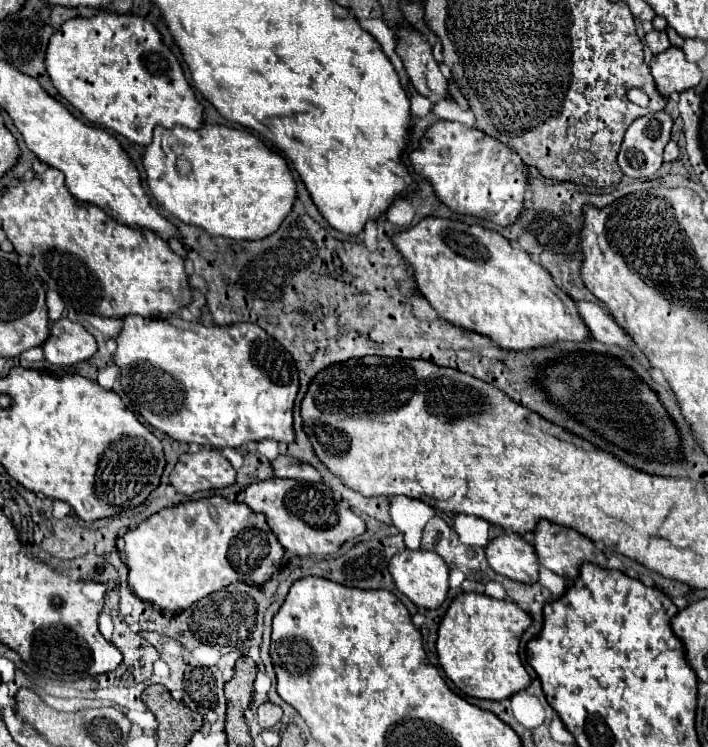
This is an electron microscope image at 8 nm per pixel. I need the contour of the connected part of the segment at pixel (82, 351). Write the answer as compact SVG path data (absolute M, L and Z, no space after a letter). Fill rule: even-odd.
M62 318L52 324L50 338L44 342L44 356L50 364L72 366L92 358L98 350L96 338L80 322Z

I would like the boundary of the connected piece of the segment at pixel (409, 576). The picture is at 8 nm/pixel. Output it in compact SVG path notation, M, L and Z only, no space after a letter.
M402 550L390 560L390 574L396 588L406 594L418 608L440 608L448 596L448 566L436 552L426 550Z

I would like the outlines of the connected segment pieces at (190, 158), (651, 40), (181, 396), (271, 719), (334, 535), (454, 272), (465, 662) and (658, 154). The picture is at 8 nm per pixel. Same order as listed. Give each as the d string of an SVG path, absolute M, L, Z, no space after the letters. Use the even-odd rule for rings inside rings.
M180 124L170 130L156 128L154 140L150 146L146 146L142 160L148 174L150 192L158 204L182 222L204 228L210 236L224 236L232 240L262 240L280 228L296 200L296 180L288 168L286 158L246 130L212 124L204 124L198 130L190 130Z
M660 30L648 32L646 34L646 44L652 50L652 54L660 54L660 52L664 52L664 50L670 48L670 42L668 42L666 32L660 32Z
M130 316L124 318L124 328L120 332L120 336L116 338L116 354L114 354L114 362L120 366L120 382L122 388L126 392L126 396L130 398L132 406L136 412L142 414L142 418L154 426L156 430L168 434L170 438L178 440L178 442L186 442L186 444L200 444L200 446L210 446L210 448L242 448L248 442L260 442L260 440L276 440L276 442L294 442L294 400L296 394L300 390L300 378L298 378L298 370L296 364L290 356L290 352L280 346L272 336L268 336L258 324L234 324L234 326L214 326L214 328L206 328L202 324L194 324L194 322L184 322L180 320L180 328L174 326L168 320L156 320L156 318L142 318L142 316Z
M264 702L258 708L258 722L262 728L272 728L274 724L278 724L282 718L282 708L272 704L272 702Z
M272 478L250 484L244 490L244 502L254 512L264 512L268 526L278 536L280 544L296 556L310 554L334 554L344 542L366 532L366 524L350 508L344 508L336 492L324 482L300 482Z
M424 218L416 226L394 236L396 248L414 268L414 278L420 294L432 304L440 318L450 324L490 338L500 350L528 352L556 342L588 342L592 336L582 322L576 302L562 292L548 270L536 264L524 250L512 248L504 236L482 226L462 226L444 218Z
M462 592L440 622L436 640L440 666L466 696L506 700L530 686L530 676L518 656L520 636L530 624L532 616L514 602L496 600L476 592Z
M654 112L636 118L626 134L618 154L620 168L630 178L652 176L662 166L662 152L670 140L670 114Z

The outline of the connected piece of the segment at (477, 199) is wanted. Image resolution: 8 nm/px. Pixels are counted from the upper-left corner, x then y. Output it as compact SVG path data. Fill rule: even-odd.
M438 120L434 126L430 126L420 146L422 152L410 152L410 162L414 170L434 186L436 196L452 212L472 218L484 218L498 226L510 226L518 220L524 210L524 192L528 190L528 168L512 148L502 142L496 142L478 128L470 128L466 124L448 120Z

